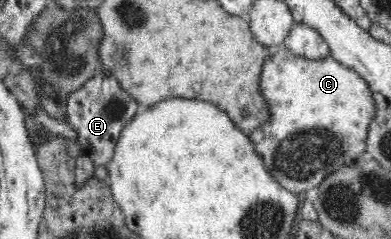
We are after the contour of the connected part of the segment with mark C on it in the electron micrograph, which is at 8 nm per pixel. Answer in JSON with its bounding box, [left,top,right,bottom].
[251,44,375,192]

